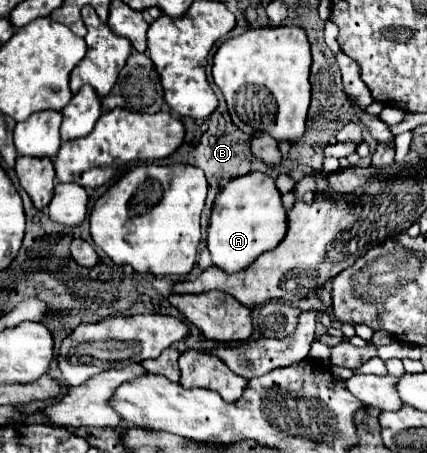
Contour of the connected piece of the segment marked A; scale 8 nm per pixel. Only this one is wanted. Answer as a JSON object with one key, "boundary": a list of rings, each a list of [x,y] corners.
{"boundary":[[[249,173],[231,179],[215,199],[211,225],[207,235],[207,247],[213,263],[227,273],[243,271],[261,253],[275,249],[287,233],[287,213],[281,201],[281,193],[265,173]]]}

